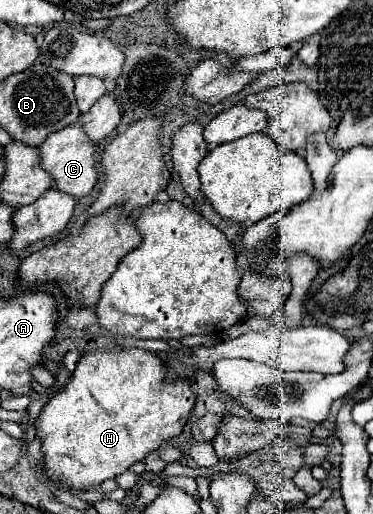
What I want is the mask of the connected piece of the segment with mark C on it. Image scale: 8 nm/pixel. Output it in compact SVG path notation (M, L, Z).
M78 123L50 133L46 141L38 145L38 151L40 151L40 167L52 175L54 181L52 189L60 189L62 193L68 193L72 197L84 197L94 189L98 179L98 171L96 171L98 147L84 135Z

